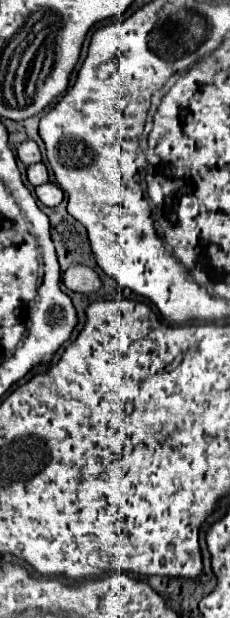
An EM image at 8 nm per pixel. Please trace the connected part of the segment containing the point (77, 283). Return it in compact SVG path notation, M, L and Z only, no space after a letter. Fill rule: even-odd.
M76 264L64 272L64 284L72 292L80 292L80 294L96 292L102 286L100 276L92 268L82 266L82 264Z

